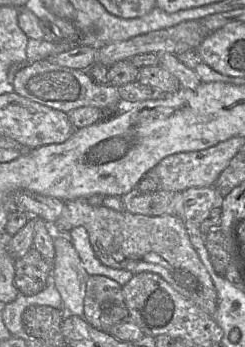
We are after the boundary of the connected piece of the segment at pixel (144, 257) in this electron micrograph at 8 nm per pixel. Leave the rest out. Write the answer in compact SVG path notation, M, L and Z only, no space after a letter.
M86 198L64 202L60 217L51 225L57 234L68 234L75 227L84 227L89 235L91 246L97 258L106 266L125 269L133 274L152 272L159 274L172 288L184 297L193 301L211 317L217 310L218 296L210 274L201 262L189 239L189 228L176 215L147 216L133 214L128 211L116 211L104 205L93 206Z

